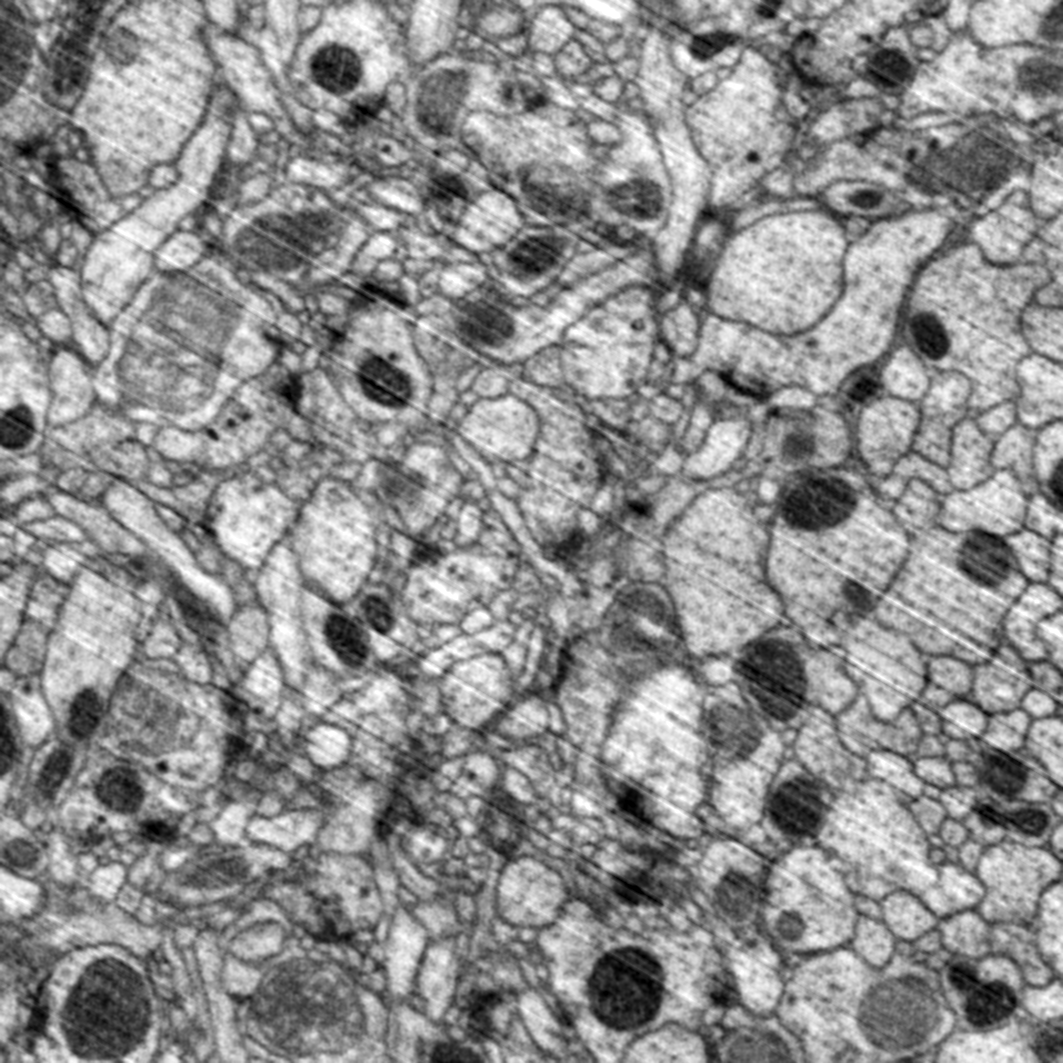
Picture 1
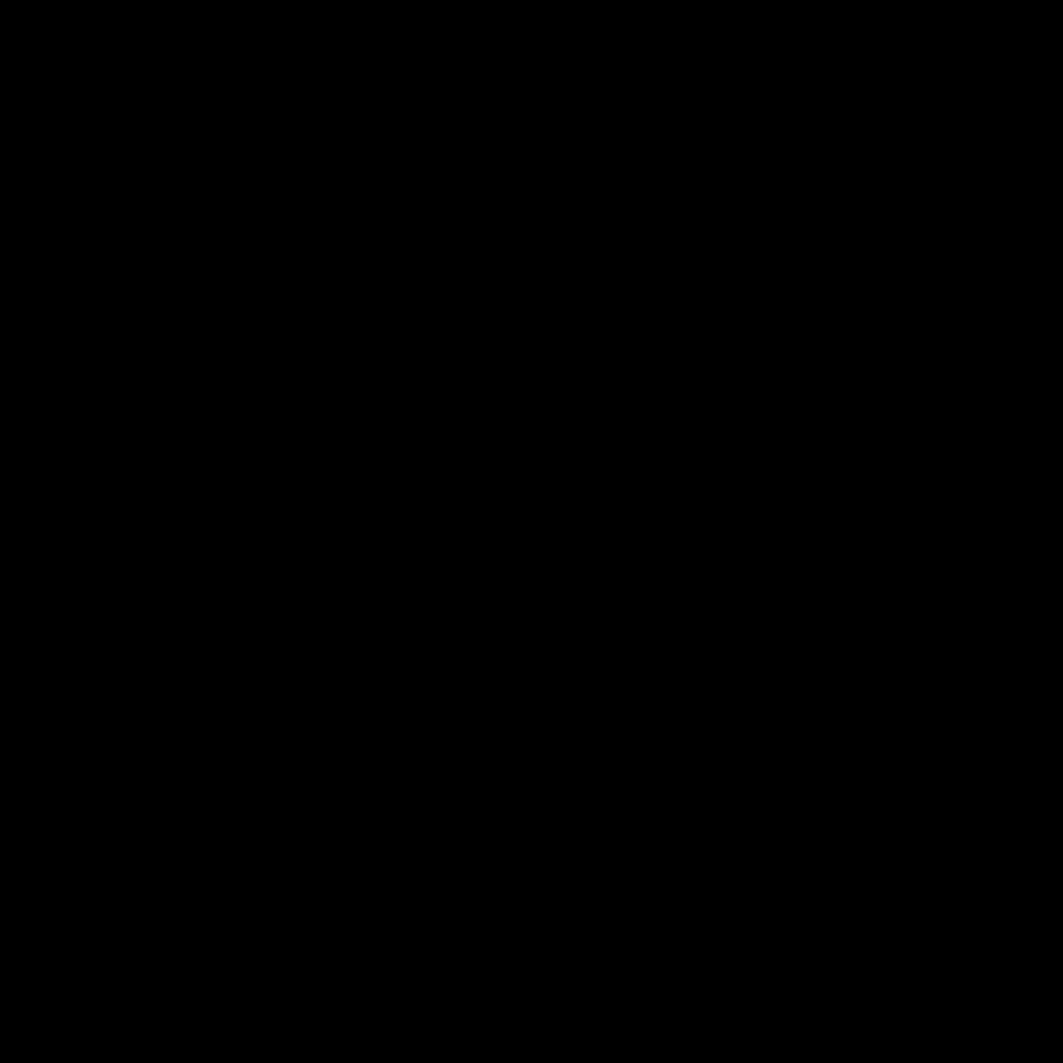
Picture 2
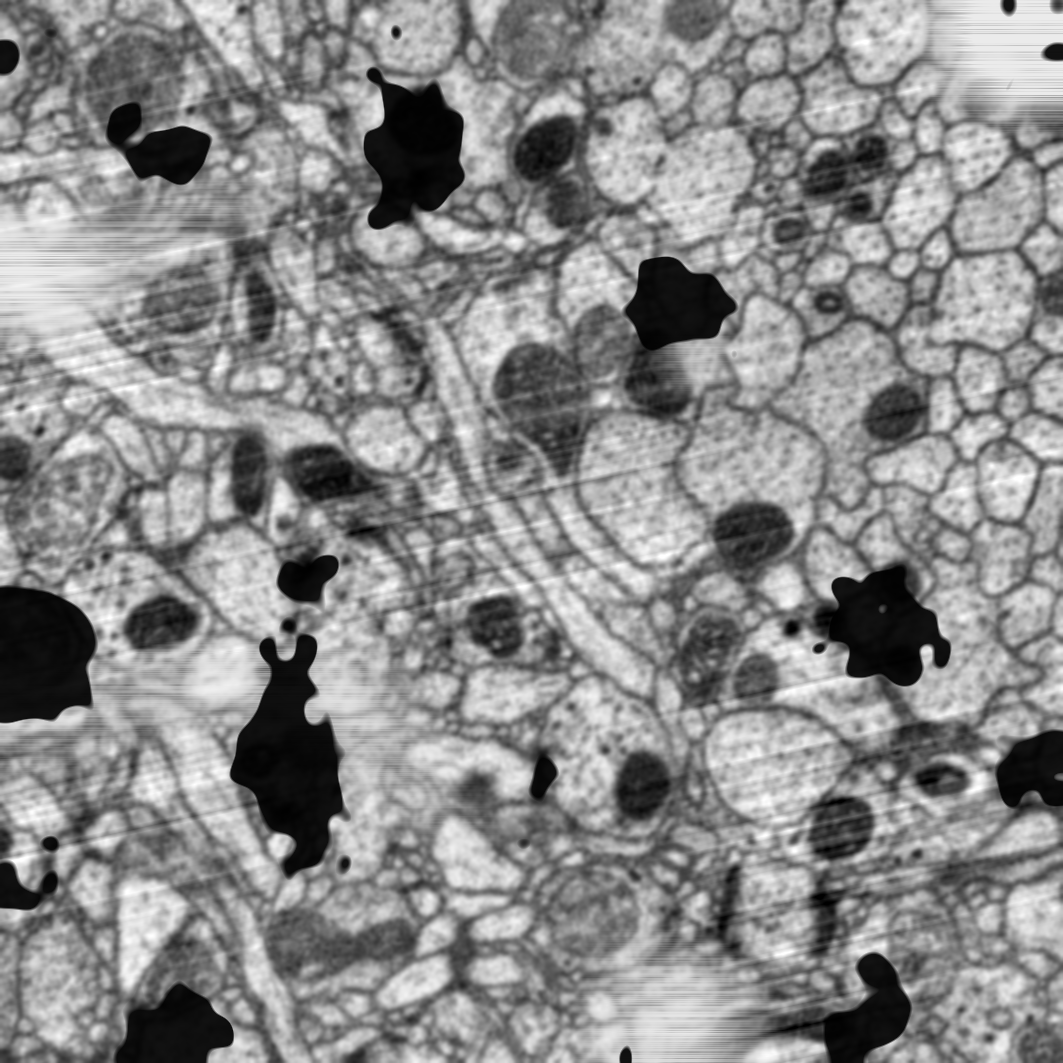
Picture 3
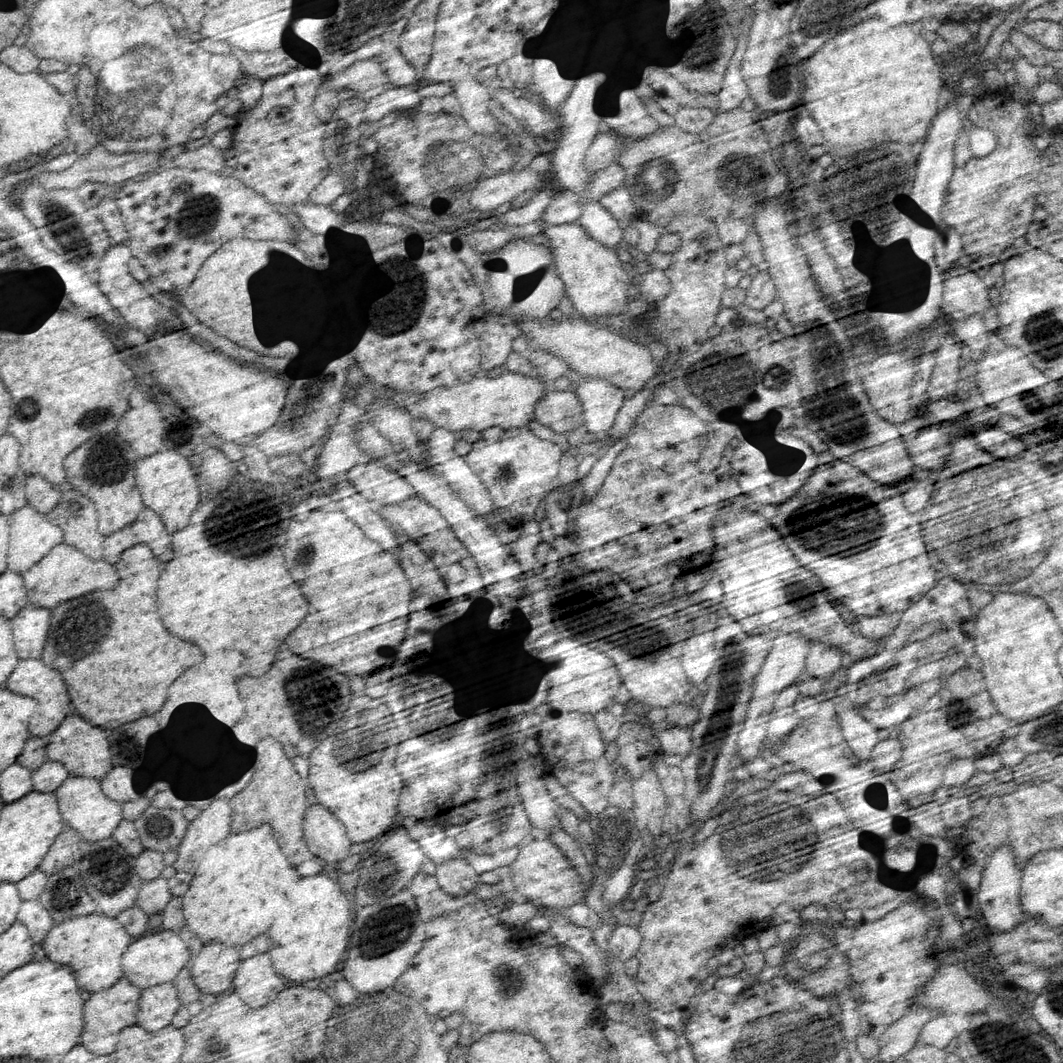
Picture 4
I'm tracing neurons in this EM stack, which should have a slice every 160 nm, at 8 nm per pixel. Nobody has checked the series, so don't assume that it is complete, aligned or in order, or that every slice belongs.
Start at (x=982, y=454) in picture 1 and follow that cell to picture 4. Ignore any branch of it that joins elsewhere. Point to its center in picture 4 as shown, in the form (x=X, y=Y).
(x=75, y=514)

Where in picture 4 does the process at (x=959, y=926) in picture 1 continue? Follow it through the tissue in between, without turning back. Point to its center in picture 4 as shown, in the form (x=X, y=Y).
(x=158, y=1006)

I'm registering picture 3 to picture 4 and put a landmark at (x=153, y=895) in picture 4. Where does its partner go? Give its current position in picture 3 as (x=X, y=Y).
(x=784, y=158)

